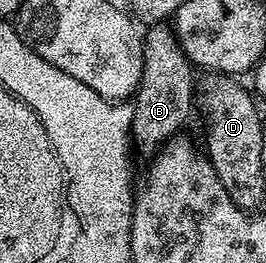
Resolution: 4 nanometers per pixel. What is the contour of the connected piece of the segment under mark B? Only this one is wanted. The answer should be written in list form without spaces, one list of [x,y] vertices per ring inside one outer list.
[[[169,22],[151,23],[142,35],[142,76],[138,89],[132,96],[134,116],[130,122],[132,143],[146,154],[153,156],[163,143],[175,138],[186,123],[190,110],[196,107],[195,68],[184,53]]]

